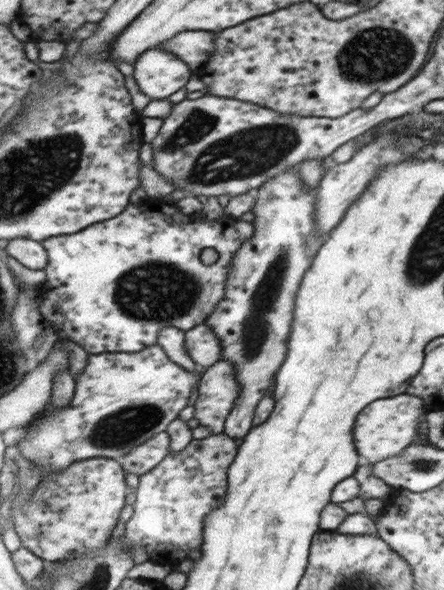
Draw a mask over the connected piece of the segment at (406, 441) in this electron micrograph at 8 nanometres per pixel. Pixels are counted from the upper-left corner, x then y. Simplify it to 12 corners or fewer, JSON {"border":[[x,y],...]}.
{"border":[[422,398],[378,399],[358,415],[364,462],[403,453],[418,435]]}

